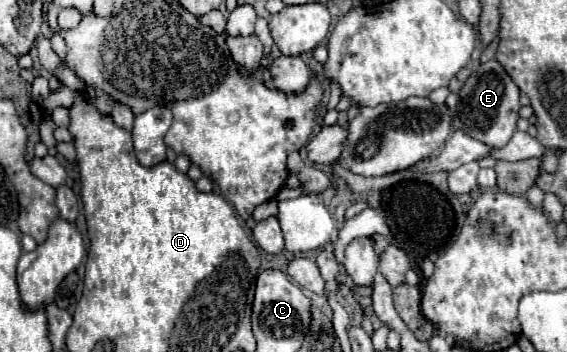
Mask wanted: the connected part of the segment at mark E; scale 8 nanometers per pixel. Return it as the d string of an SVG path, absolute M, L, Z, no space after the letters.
M495 61L481 63L475 73L465 81L459 91L459 105L453 117L453 125L473 139L479 139L491 147L503 147L509 143L515 133L515 125L519 119L519 89L507 75L507 71Z

